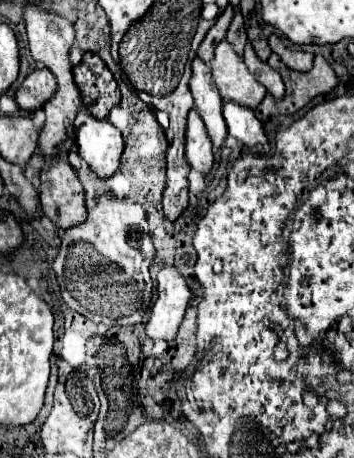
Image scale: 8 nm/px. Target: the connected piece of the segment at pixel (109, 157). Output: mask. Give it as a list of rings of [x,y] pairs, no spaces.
[[[79,112],[75,118],[79,156],[99,178],[109,178],[117,172],[123,154],[121,132],[107,120],[97,120],[89,112]]]

